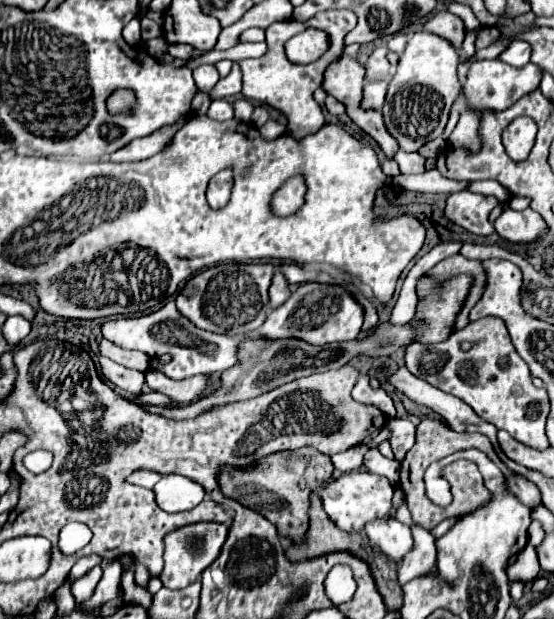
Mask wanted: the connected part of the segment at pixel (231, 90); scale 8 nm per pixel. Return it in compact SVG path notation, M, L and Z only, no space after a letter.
M238 61L232 65L230 73L226 77L222 77L216 87L210 91L212 99L224 99L224 97L234 97L240 95L240 87L242 87L242 71Z

